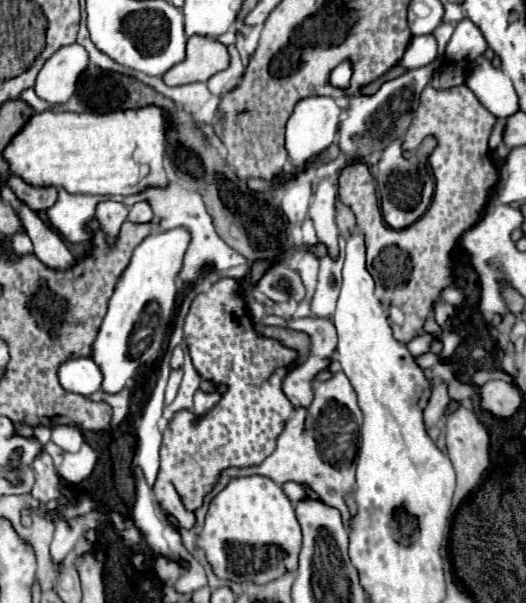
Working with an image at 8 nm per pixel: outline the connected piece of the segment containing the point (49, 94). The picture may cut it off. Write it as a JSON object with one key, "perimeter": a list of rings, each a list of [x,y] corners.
{"perimeter":[[[78,44],[62,46],[40,70],[36,78],[36,94],[50,102],[62,104],[76,92],[78,76],[88,68],[88,52]]]}

